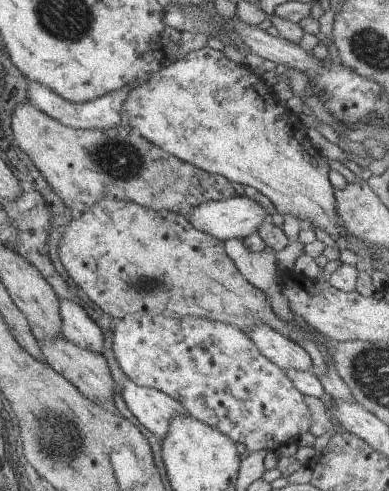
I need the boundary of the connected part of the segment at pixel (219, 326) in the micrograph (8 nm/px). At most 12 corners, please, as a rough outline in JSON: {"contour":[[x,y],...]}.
{"contour":[[204,317],[121,318],[128,379],[278,451],[310,430],[286,371]]}

